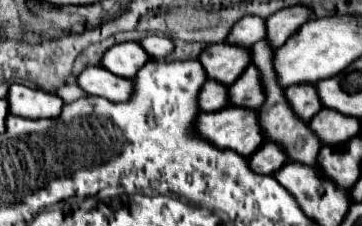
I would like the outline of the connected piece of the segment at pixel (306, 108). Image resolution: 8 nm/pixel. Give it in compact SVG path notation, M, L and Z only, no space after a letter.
M313 85L287 87L285 99L289 101L289 105L297 113L297 117L301 117L301 121L305 121L305 123L311 121L311 117L317 115L321 109L321 103L319 103L319 97L317 97L317 91Z

